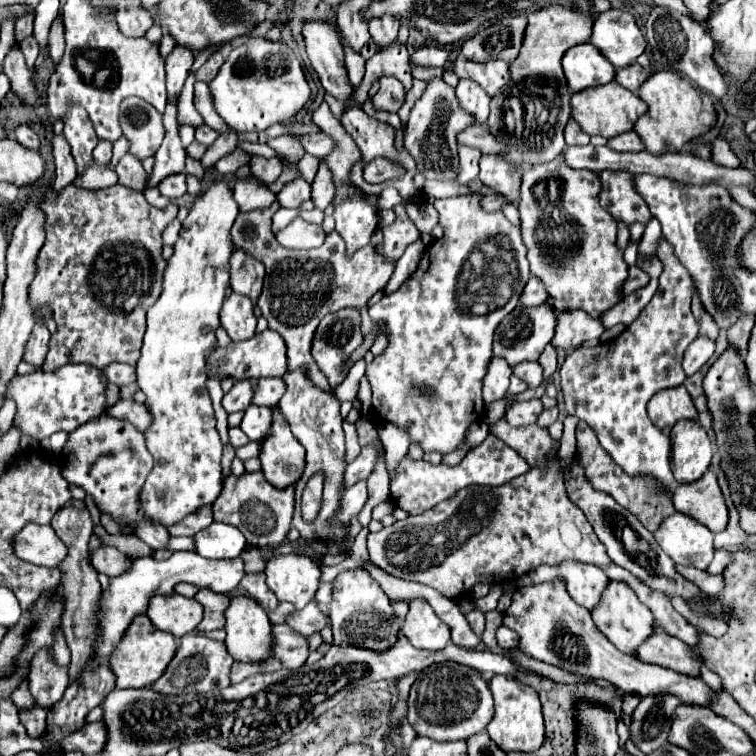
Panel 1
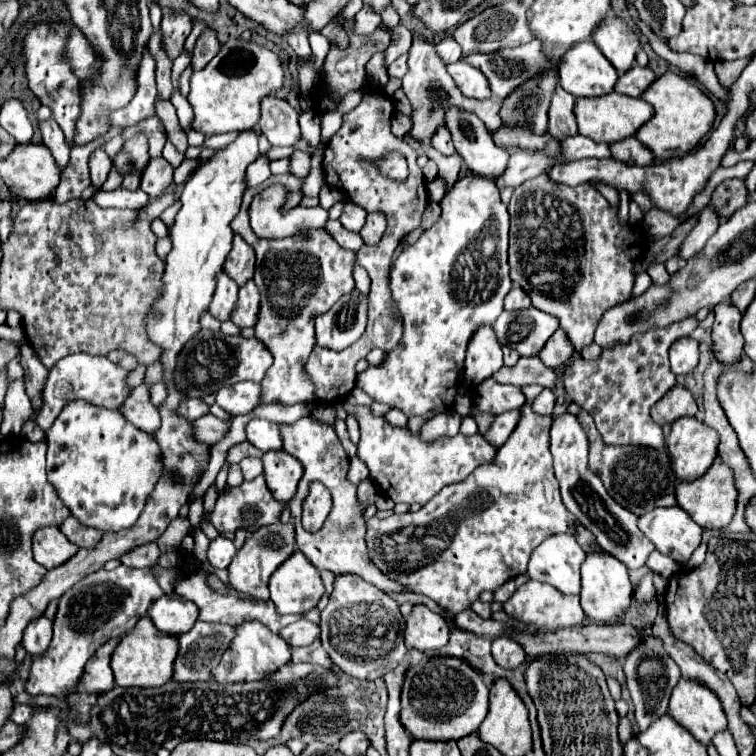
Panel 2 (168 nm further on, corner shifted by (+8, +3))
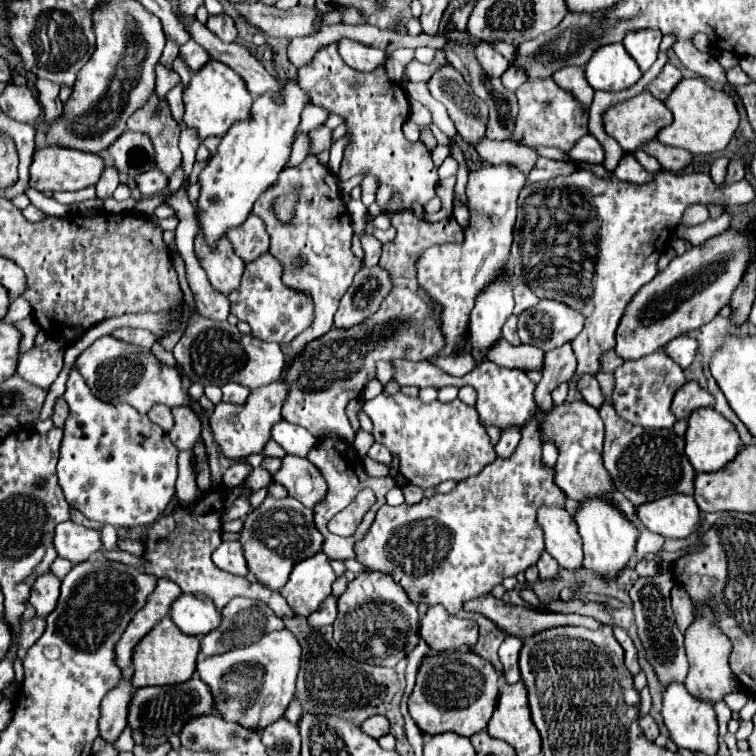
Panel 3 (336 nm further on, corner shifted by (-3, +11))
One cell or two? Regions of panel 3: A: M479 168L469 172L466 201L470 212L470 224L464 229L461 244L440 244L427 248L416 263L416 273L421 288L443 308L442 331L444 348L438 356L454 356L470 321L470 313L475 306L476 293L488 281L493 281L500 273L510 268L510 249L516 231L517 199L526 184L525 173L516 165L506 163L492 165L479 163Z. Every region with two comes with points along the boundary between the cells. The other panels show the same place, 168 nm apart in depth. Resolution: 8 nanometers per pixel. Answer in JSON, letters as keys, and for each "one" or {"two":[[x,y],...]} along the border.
{"A":"one"}

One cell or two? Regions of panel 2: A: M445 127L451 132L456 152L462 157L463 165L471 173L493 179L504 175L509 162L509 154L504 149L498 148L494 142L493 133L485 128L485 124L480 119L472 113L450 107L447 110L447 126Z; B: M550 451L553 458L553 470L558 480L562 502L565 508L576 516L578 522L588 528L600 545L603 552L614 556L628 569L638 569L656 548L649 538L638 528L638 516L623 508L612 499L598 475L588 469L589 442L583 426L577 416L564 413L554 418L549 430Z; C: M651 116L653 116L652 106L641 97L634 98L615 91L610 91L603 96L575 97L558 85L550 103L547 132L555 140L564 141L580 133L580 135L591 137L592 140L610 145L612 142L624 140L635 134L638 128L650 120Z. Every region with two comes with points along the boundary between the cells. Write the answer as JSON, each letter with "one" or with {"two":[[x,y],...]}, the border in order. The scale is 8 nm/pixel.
{"A":"one","B":"one","C":{"two":[[575,97],[572,114],[575,118],[578,132]]}}

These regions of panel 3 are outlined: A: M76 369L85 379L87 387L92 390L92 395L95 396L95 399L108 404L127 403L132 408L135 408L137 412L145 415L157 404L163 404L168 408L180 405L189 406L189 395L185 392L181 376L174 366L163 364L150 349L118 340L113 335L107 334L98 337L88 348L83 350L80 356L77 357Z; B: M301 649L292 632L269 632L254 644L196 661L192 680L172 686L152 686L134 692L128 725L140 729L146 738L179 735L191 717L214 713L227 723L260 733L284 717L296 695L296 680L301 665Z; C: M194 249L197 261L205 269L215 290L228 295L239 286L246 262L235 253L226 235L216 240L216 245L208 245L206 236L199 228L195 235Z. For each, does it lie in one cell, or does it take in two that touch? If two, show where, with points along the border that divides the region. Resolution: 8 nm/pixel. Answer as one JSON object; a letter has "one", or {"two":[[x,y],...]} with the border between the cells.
{"A":"one","B":{"two":[[196,674],[208,687],[212,696],[211,707],[214,712]]},"C":"one"}

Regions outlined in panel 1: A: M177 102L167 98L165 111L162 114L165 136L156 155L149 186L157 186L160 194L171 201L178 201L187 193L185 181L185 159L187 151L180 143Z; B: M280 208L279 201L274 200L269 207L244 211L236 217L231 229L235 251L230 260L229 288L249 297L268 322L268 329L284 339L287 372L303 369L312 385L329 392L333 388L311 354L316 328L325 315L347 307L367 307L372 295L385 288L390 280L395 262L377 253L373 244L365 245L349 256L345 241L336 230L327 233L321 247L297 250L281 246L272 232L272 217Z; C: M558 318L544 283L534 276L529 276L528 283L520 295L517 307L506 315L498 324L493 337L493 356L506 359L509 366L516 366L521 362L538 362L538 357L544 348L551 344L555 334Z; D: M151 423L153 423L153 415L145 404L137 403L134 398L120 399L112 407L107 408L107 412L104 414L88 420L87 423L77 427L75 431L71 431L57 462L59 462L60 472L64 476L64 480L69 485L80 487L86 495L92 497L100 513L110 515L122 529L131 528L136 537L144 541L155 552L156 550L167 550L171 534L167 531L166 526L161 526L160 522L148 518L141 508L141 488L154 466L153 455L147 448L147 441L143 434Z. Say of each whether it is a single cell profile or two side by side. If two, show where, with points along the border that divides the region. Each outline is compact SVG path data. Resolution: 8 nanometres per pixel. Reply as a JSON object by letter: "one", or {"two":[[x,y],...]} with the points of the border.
{"A":{"two":[[184,172],[168,174],[158,183],[158,186]]},"B":{"two":[[235,248],[244,248],[253,254],[264,266],[261,292],[255,303]]},"C":{"two":[[548,300],[531,306],[519,304]]},"D":{"two":[[107,411],[111,416],[126,419],[142,432]]}}

